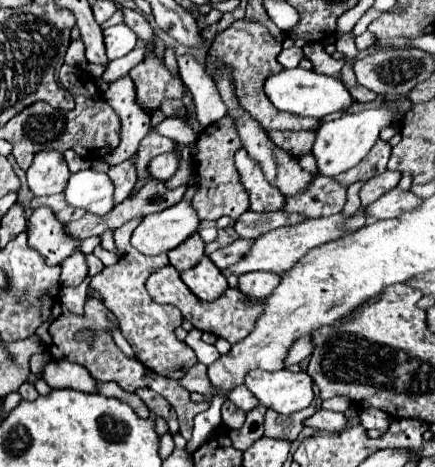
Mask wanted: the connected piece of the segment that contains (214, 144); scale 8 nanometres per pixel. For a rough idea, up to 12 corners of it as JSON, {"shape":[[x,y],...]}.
{"shape":[[230,115],[200,131],[194,167],[200,219],[249,209],[234,167],[242,149]]}

